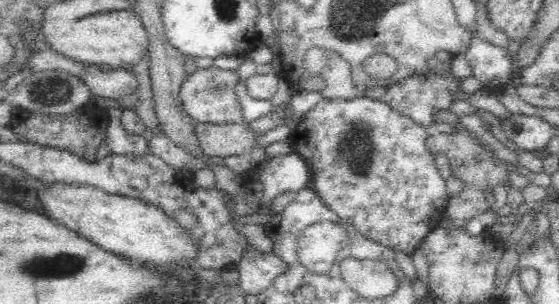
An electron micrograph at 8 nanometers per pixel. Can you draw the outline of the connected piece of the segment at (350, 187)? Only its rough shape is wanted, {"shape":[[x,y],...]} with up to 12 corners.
{"shape":[[320,99],[288,137],[344,225],[414,255],[450,205],[430,133]]}

